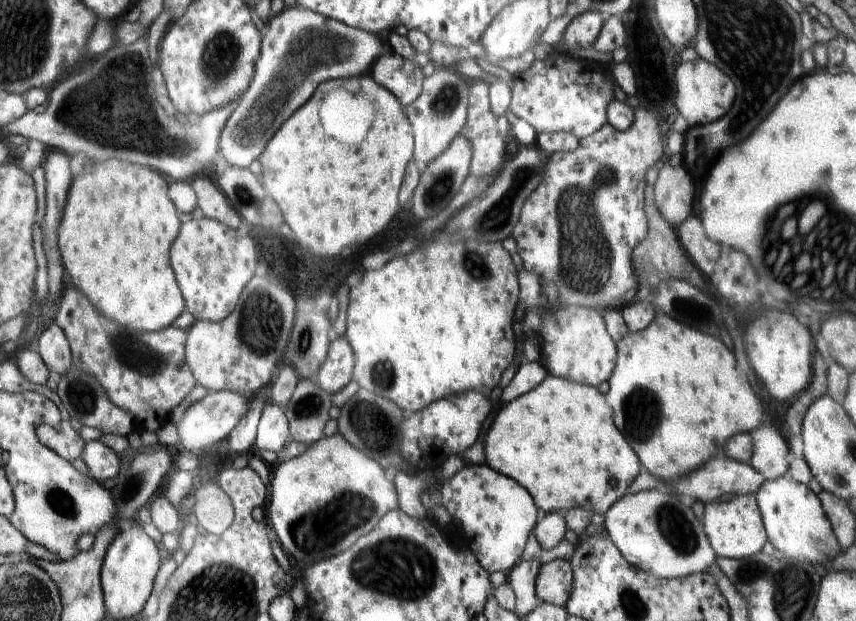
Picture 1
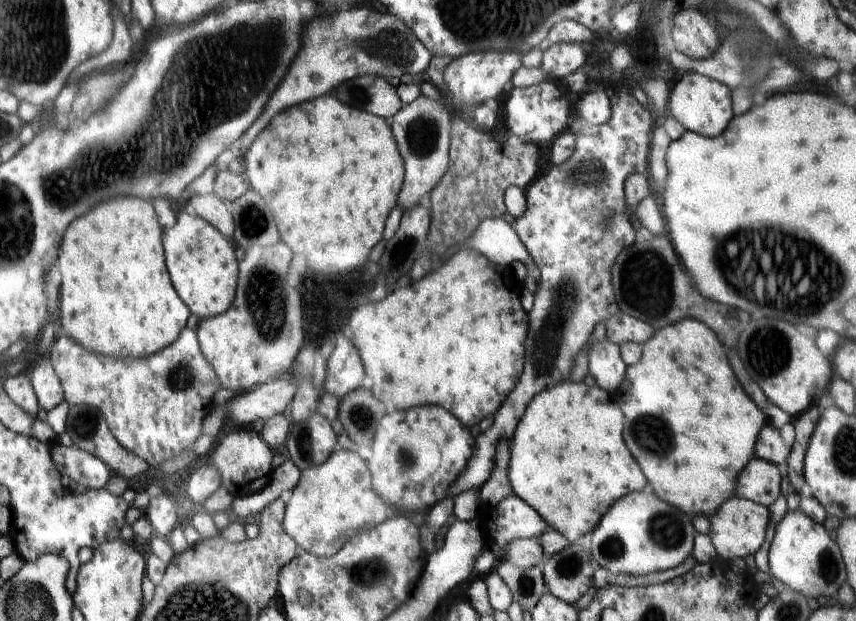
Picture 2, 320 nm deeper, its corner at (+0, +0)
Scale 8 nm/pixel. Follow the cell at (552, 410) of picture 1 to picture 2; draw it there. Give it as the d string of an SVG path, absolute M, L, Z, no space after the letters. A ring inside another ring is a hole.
M564 381L540 391L528 406L510 445L509 478L514 494L527 501L548 521L552 529L575 544L583 534L593 532L610 508L624 495L638 493L646 478L622 440L624 414L597 384L588 388L584 381Z

